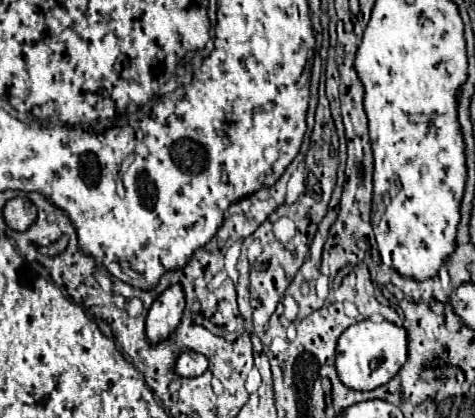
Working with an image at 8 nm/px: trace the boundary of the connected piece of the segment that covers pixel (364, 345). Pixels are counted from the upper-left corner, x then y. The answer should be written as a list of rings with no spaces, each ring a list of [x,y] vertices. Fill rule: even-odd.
[[[365,319],[343,331],[337,343],[337,375],[349,387],[357,391],[369,391],[389,383],[405,365],[409,357],[409,335],[405,327],[399,327],[387,319]]]

